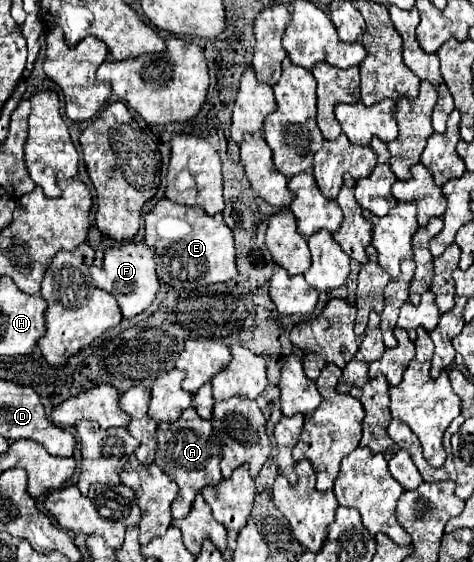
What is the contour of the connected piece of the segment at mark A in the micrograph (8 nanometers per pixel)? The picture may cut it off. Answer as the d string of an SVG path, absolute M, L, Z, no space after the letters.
M187 408L183 416L177 420L177 424L159 424L157 432L157 456L155 464L167 472L171 480L177 482L179 494L173 500L173 518L185 518L191 512L195 494L201 492L205 486L217 486L223 482L219 462L221 462L221 444L213 436L211 422L203 420L193 408Z

